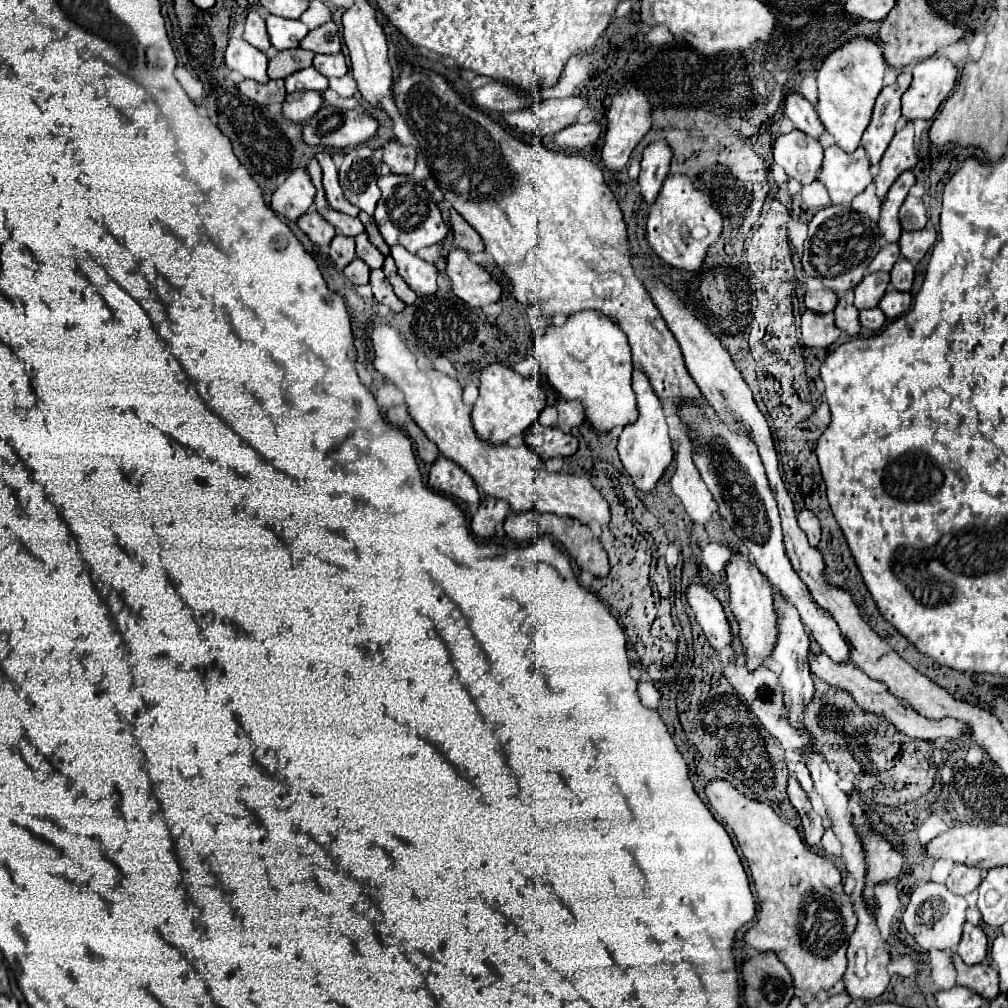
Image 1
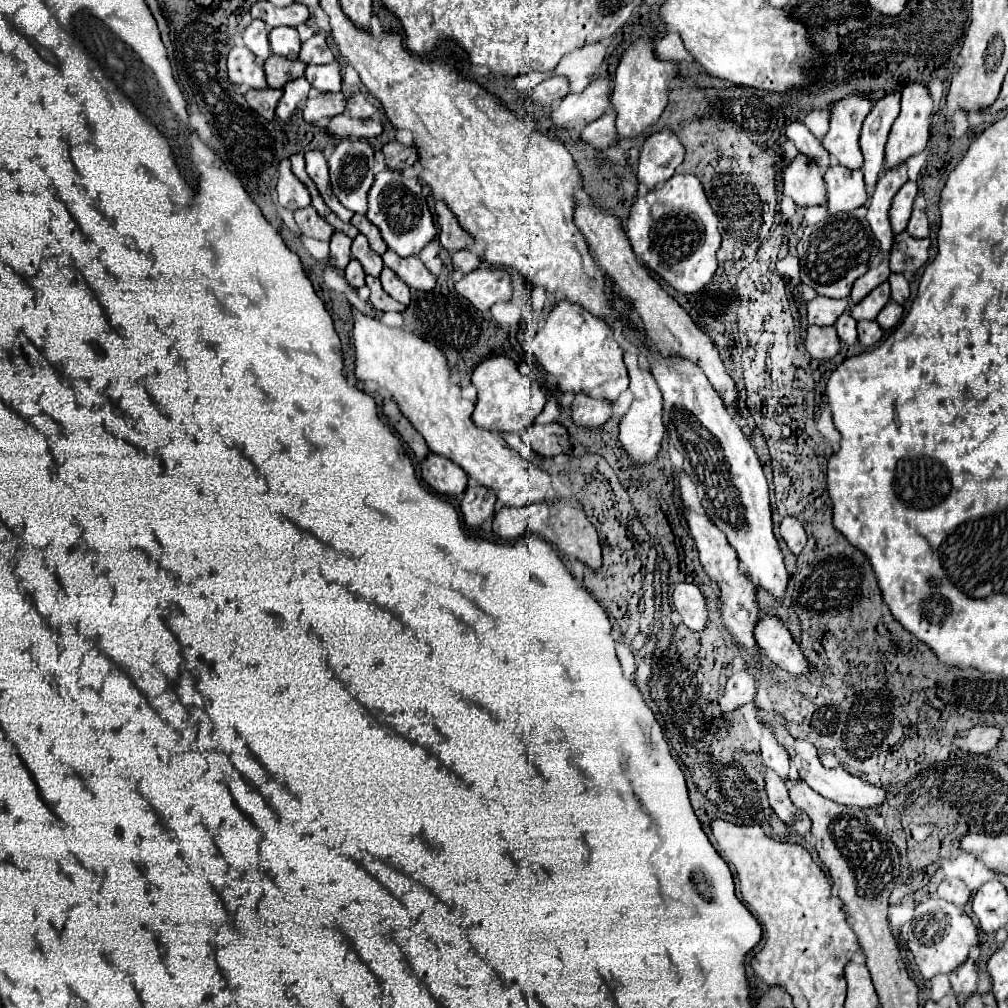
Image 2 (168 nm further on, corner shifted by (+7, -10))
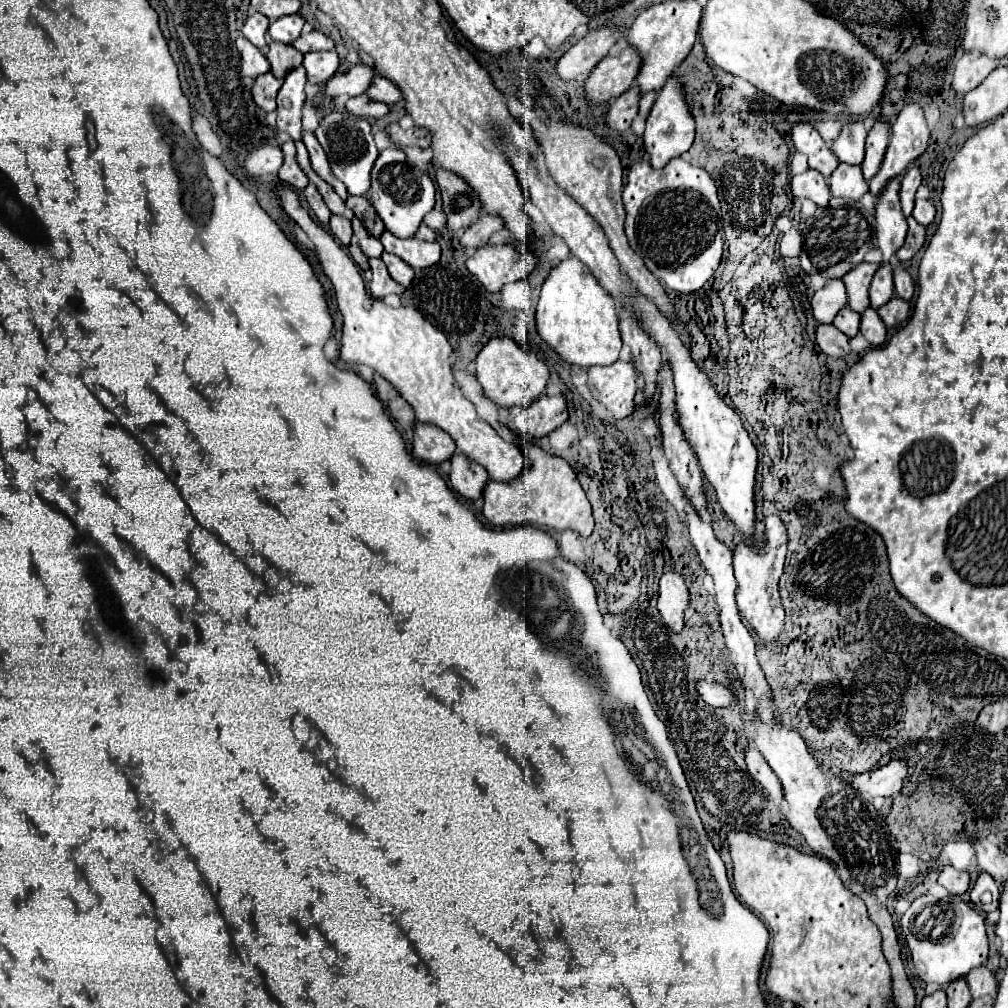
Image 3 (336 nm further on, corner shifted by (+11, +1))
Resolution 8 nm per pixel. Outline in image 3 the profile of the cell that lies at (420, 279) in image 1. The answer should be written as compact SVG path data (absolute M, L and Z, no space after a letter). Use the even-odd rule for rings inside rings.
M385 230L379 236L385 252L399 256L403 262L411 264L413 268L427 268L433 266L435 262L439 262L441 250L439 250L439 242L425 242L419 240L415 236L411 238L395 238L395 234L391 234L389 230Z

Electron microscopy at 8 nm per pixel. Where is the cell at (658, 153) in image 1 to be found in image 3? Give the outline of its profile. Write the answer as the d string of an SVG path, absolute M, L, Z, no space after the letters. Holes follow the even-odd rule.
M673 76L659 92L645 128L645 150L651 156L651 166L663 168L671 158L677 158L683 152L687 152L693 144L693 138L695 138L695 120L685 100L685 88L683 82Z

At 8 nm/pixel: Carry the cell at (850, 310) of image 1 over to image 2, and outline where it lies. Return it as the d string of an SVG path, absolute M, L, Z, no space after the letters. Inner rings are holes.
M847 311L837 319L835 329L837 329L839 339L841 339L845 345L857 343L857 321L855 321L853 317L849 317Z

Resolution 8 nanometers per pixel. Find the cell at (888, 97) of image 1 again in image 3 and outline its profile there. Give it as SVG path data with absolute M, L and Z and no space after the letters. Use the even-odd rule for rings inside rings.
M877 120L875 126L869 130L867 148L865 148L867 152L865 152L865 160L861 164L865 180L871 180L877 174L877 170L881 168L887 146L889 146L889 126L887 126L887 122Z

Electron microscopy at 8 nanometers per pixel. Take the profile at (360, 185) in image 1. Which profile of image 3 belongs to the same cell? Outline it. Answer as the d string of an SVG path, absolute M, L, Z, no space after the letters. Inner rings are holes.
M331 110L319 122L315 136L329 156L333 174L347 186L347 192L363 196L369 190L369 174L375 158L379 156L379 150L371 134L371 124L365 118L355 118L353 114L347 114L347 110Z

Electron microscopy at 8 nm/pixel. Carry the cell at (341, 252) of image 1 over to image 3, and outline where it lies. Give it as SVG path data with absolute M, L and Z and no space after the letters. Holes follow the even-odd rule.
M331 216L329 228L331 228L333 236L335 236L343 246L349 246L351 236L353 236L353 230L351 230L351 222L349 222L347 218L343 218L343 216Z

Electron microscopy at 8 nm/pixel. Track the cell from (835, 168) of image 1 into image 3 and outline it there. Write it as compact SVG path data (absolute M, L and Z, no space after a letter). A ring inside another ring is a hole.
M839 164L839 168L833 172L829 180L829 188L833 196L851 198L851 200L861 200L861 196L869 192L869 184L863 178L861 168L851 164Z

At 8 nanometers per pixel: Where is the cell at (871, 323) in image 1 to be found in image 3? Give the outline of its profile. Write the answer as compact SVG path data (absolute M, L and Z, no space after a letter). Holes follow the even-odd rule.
M869 308L861 314L861 334L865 336L865 340L871 346L883 346L885 338L887 338L887 326L883 324L883 320L879 318L879 314Z

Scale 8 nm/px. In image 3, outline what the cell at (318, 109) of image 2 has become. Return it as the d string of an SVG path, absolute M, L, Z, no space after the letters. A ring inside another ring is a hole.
M357 64L355 68L347 68L343 72L337 72L327 84L325 84L325 94L331 98L337 98L341 94L349 96L359 96L367 90L371 84L371 78L375 76L375 68L367 64Z

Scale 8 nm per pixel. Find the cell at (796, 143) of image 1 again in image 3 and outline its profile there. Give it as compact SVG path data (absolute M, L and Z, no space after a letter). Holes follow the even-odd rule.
M807 170L805 172L805 182L797 182L799 176L793 176L791 178L791 192L797 196L797 198L809 198L813 200L817 206L825 208L829 206L829 200L831 200L831 192L829 192L829 186L825 182L825 178L817 172L817 170Z

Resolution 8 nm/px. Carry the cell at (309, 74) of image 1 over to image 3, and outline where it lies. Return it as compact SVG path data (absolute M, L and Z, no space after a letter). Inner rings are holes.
M303 66L291 70L285 76L277 94L277 130L287 132L293 140L301 140L301 108L305 102L305 70Z

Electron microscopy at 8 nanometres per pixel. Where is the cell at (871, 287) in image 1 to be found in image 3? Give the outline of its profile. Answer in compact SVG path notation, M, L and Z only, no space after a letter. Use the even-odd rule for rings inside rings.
M883 264L879 266L879 270L875 272L873 276L873 282L871 282L871 290L869 290L869 296L871 296L871 308L879 308L883 304L887 304L891 298L893 298L893 268L891 264Z

